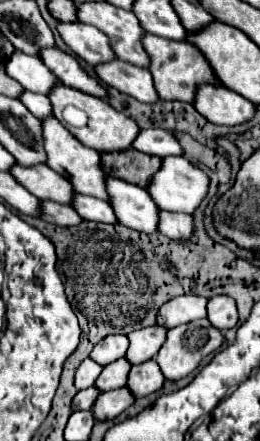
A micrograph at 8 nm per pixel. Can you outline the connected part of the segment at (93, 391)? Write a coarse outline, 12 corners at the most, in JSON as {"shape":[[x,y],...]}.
{"shape":[[97,387],[83,389],[73,399],[73,409],[91,409],[99,397]]}

